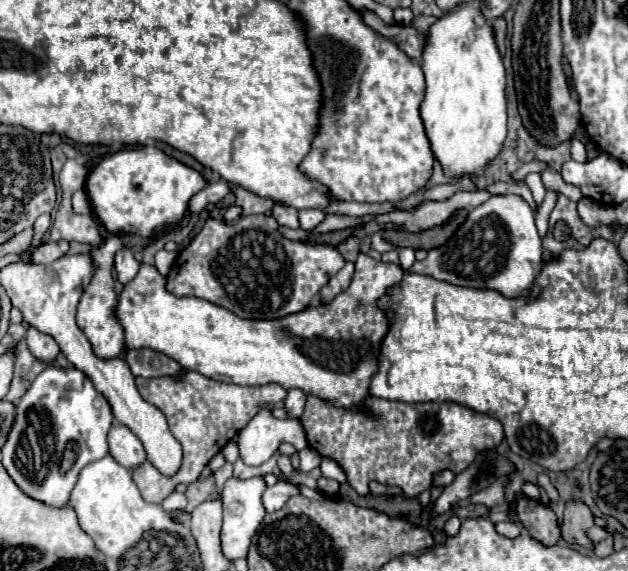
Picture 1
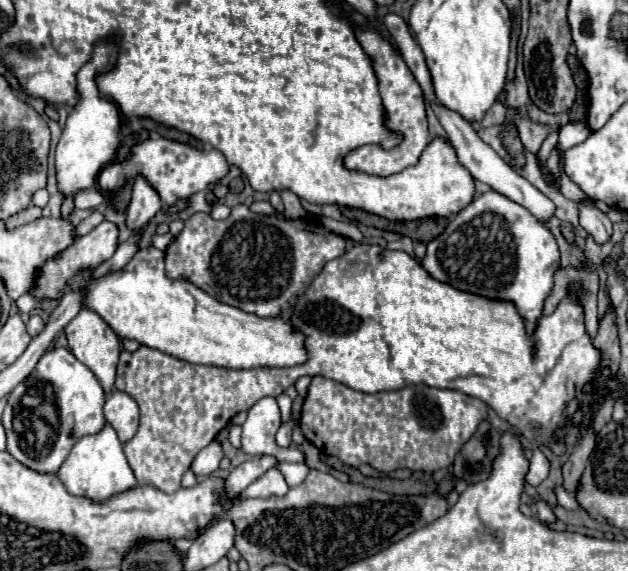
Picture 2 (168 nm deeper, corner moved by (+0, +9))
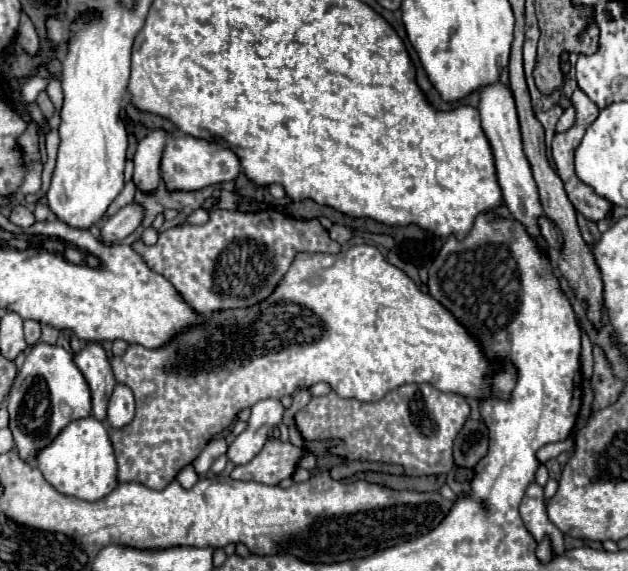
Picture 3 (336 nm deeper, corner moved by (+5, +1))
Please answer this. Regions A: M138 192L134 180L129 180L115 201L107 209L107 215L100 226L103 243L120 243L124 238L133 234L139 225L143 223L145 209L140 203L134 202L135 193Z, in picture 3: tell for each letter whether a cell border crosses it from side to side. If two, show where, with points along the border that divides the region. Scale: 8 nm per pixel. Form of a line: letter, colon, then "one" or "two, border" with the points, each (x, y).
A: two, border (133, 201), (131, 200), (103, 222)

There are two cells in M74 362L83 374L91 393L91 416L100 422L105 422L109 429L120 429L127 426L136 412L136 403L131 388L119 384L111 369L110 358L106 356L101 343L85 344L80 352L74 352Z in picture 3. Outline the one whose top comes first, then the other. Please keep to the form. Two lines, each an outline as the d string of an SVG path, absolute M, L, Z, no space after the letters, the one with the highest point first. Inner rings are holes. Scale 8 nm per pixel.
M101 343L85 344L80 352L74 352L74 362L83 374L91 393L91 416L100 422L107 418L108 403L117 384Z
M117 383L110 396L105 423L109 429L120 429L127 426L136 412L136 403L131 388Z

